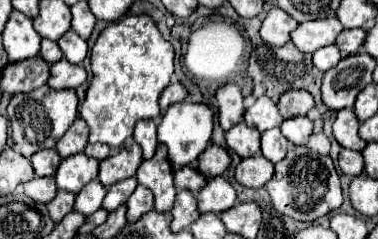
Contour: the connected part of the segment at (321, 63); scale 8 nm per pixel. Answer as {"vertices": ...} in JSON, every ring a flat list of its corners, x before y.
{"vertices":[[335,45,323,47,323,49,319,49,319,51,313,53,313,63,323,73,329,71,329,69,333,69,339,61,341,61,341,51]]}

